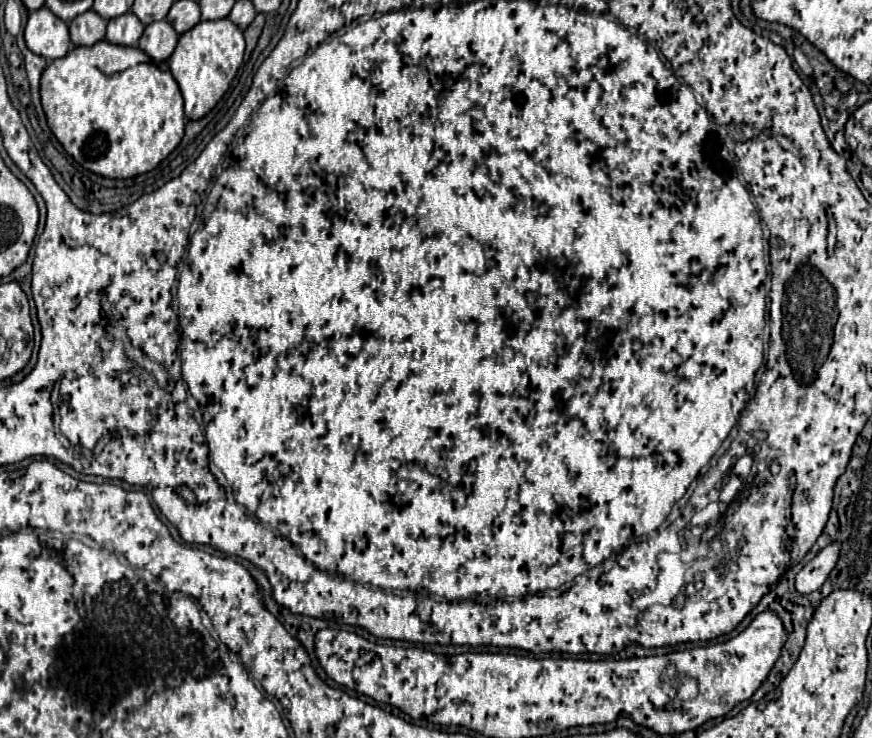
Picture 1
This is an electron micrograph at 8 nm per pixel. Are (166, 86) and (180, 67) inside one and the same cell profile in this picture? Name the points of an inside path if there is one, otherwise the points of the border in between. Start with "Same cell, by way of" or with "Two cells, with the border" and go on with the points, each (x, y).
Two cells, with the border (167, 64), (171, 74), (173, 74), (173, 78), (175, 78), (181, 89), (184, 100), (184, 113), (189, 123)

